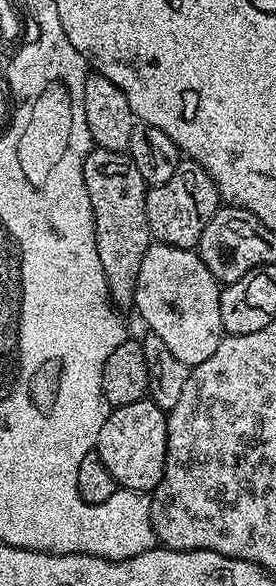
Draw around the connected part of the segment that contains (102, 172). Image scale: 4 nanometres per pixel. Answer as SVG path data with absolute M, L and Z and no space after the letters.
M107 148L89 151L83 164L83 180L87 184L87 196L91 196L95 244L99 264L103 264L109 300L118 308L132 307L135 280L139 280L139 264L143 264L143 256L151 244L145 203L146 182L128 153L111 152Z

